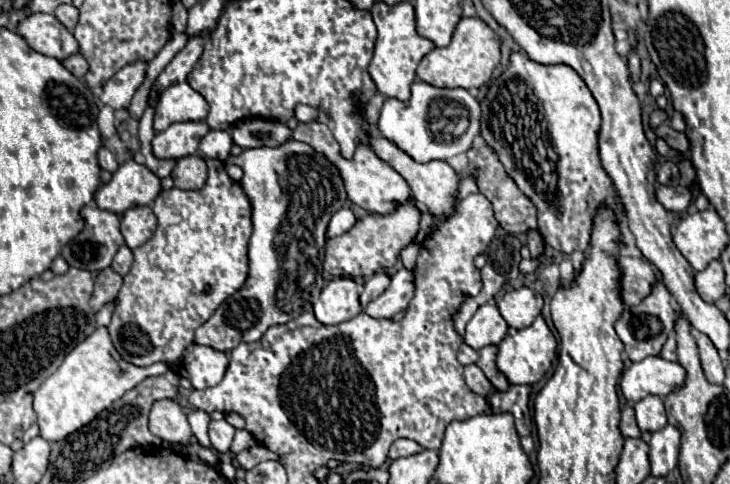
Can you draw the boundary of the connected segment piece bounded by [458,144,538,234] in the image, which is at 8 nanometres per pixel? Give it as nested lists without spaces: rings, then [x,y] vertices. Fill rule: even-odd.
[[[482,144],[482,146],[472,146],[466,152],[466,156],[468,156],[468,166],[464,170],[460,170],[458,174],[462,178],[474,176],[478,190],[492,202],[498,224],[508,234],[526,234],[528,230],[538,230],[536,206],[532,204],[532,200],[528,200],[528,196],[524,196],[524,192],[520,192],[520,188],[516,188],[516,182],[504,172],[504,166],[500,164],[496,152],[492,148],[488,148],[488,144]]]

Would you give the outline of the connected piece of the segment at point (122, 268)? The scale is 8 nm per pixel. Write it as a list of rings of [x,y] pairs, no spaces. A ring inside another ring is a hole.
[[[122,246],[120,250],[118,250],[118,254],[114,256],[114,260],[112,260],[112,270],[116,272],[116,274],[120,274],[120,276],[126,276],[128,274],[128,270],[130,270],[130,264],[132,264],[132,252],[130,252],[130,248],[128,246]]]

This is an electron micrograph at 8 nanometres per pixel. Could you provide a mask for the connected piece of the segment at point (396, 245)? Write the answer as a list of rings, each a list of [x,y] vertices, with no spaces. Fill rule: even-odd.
[[[414,200],[402,204],[396,208],[390,216],[366,216],[358,220],[350,232],[344,232],[342,236],[328,238],[326,240],[326,260],[324,270],[332,276],[372,276],[380,268],[394,266],[400,250],[408,244],[412,244],[416,232],[418,232],[418,216],[420,210],[416,208]]]

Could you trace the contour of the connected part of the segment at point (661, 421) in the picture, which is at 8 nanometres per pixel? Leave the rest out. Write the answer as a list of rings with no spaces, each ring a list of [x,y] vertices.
[[[646,396],[644,400],[636,402],[636,424],[642,432],[656,432],[664,428],[666,422],[666,410],[658,396]]]

